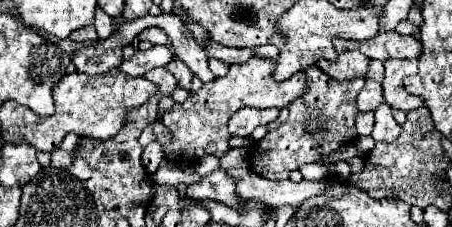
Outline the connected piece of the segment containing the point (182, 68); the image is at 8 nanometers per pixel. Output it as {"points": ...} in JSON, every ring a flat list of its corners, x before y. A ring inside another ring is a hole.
{"points":[[175,59,175,61,171,61,171,63,165,65,165,67,175,75,179,87,183,87,183,89,189,91,189,85,191,85,191,79,193,79,193,73,189,71,189,67,187,67,181,59]]}

